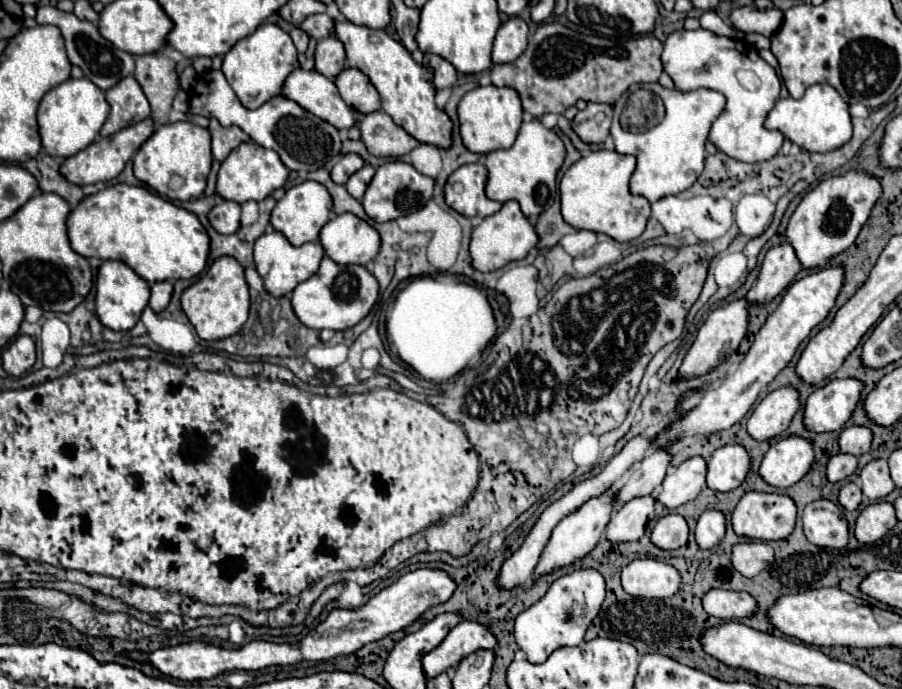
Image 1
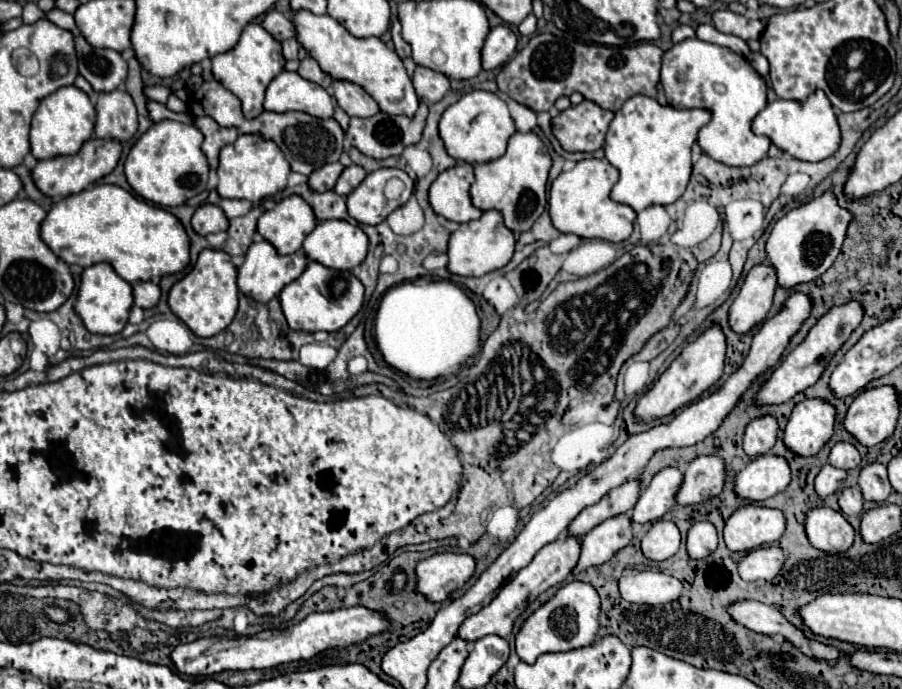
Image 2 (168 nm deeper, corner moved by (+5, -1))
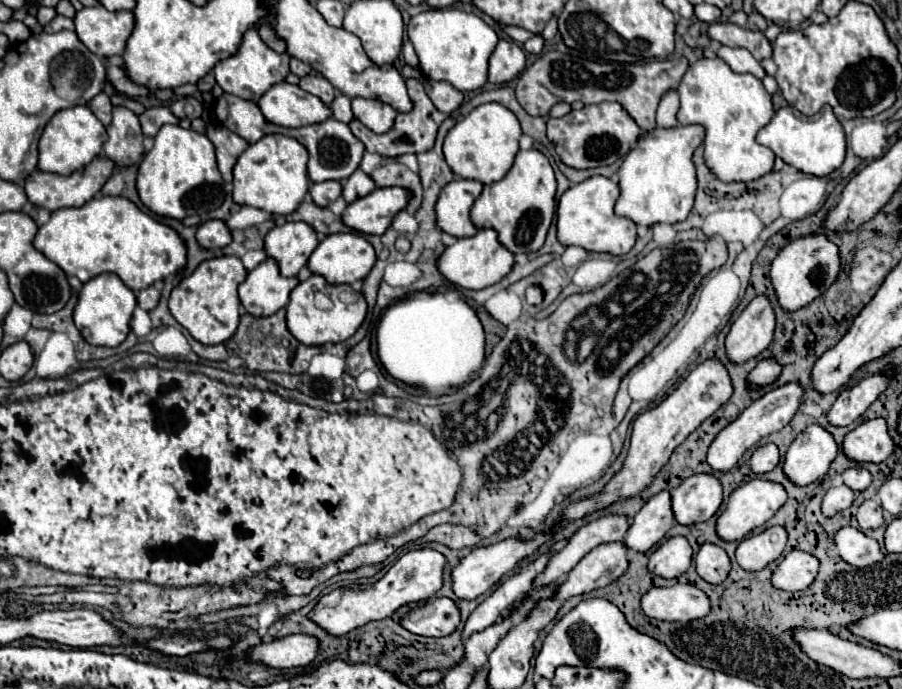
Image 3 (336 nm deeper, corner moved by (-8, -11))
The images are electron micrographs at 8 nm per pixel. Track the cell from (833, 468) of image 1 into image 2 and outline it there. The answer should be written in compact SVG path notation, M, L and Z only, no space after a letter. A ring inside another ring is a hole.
M826 464L826 466L820 470L820 474L816 476L816 480L814 480L816 494L818 494L820 498L826 498L826 496L830 496L830 494L836 494L836 492L842 488L844 480L846 480L846 472L844 472L844 470Z

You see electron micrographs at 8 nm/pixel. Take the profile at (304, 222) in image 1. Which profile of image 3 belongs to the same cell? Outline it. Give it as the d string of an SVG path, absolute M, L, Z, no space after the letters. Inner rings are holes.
M285 222L283 226L269 230L265 236L265 252L279 262L283 276L297 276L317 244L319 238L313 228L301 222Z

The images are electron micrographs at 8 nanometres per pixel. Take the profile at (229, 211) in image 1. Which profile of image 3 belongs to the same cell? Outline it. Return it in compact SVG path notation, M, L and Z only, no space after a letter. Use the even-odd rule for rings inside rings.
M207 220L197 228L197 242L203 248L223 248L233 240L229 228L223 220Z

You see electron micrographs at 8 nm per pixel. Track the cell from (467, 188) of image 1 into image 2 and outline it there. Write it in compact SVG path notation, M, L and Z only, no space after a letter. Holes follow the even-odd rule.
M456 164L444 170L442 174L438 174L438 178L432 182L428 192L432 210L444 216L446 220L458 224L480 218L482 212L472 206L468 194L472 182L474 182L472 164Z

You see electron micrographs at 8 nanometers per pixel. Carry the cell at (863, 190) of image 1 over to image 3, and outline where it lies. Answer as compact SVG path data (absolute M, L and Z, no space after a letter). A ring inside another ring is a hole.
M819 232L791 240L785 248L781 248L781 252L771 264L771 282L775 286L783 310L793 312L821 296L821 292L825 292L837 280L839 272L841 272L839 246Z

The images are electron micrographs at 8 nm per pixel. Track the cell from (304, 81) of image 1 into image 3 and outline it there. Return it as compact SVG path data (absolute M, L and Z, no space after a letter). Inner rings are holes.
M289 82L275 84L257 104L269 122L285 128L319 124L333 116L333 110L317 100L317 96Z

